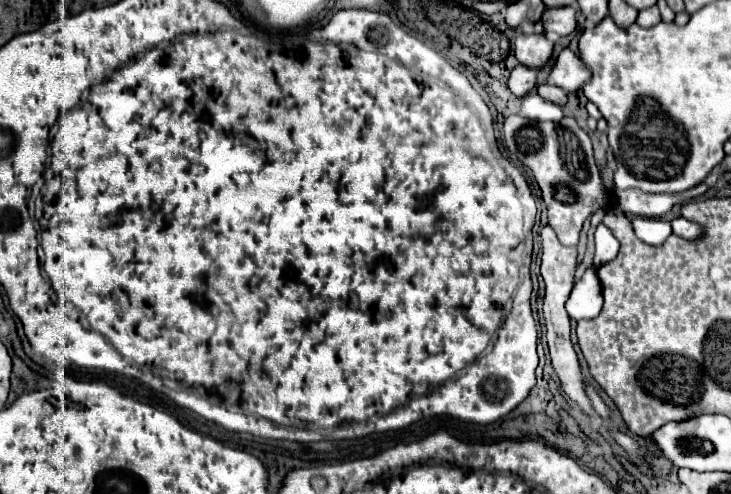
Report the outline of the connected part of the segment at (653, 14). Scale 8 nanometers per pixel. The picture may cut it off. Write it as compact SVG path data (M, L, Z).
M656 5L639 12L636 23L644 28L652 27L661 21L661 15Z

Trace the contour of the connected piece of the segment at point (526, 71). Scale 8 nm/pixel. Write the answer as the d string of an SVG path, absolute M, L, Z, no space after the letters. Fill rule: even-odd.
M516 64L516 68L510 74L508 88L516 96L526 96L536 86L536 68L528 68L524 64Z

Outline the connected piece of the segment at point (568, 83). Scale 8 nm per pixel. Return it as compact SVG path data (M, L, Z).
M564 48L552 66L548 82L564 88L566 92L576 92L586 84L586 80L590 80L590 76L592 74L580 56L570 48Z

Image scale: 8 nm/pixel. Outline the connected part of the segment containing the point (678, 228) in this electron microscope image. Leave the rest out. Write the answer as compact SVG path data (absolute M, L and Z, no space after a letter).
M682 216L672 220L672 232L676 236L680 236L680 238L686 238L686 240L694 240L694 238L702 236L702 228L696 222L690 222L690 220L682 218Z

